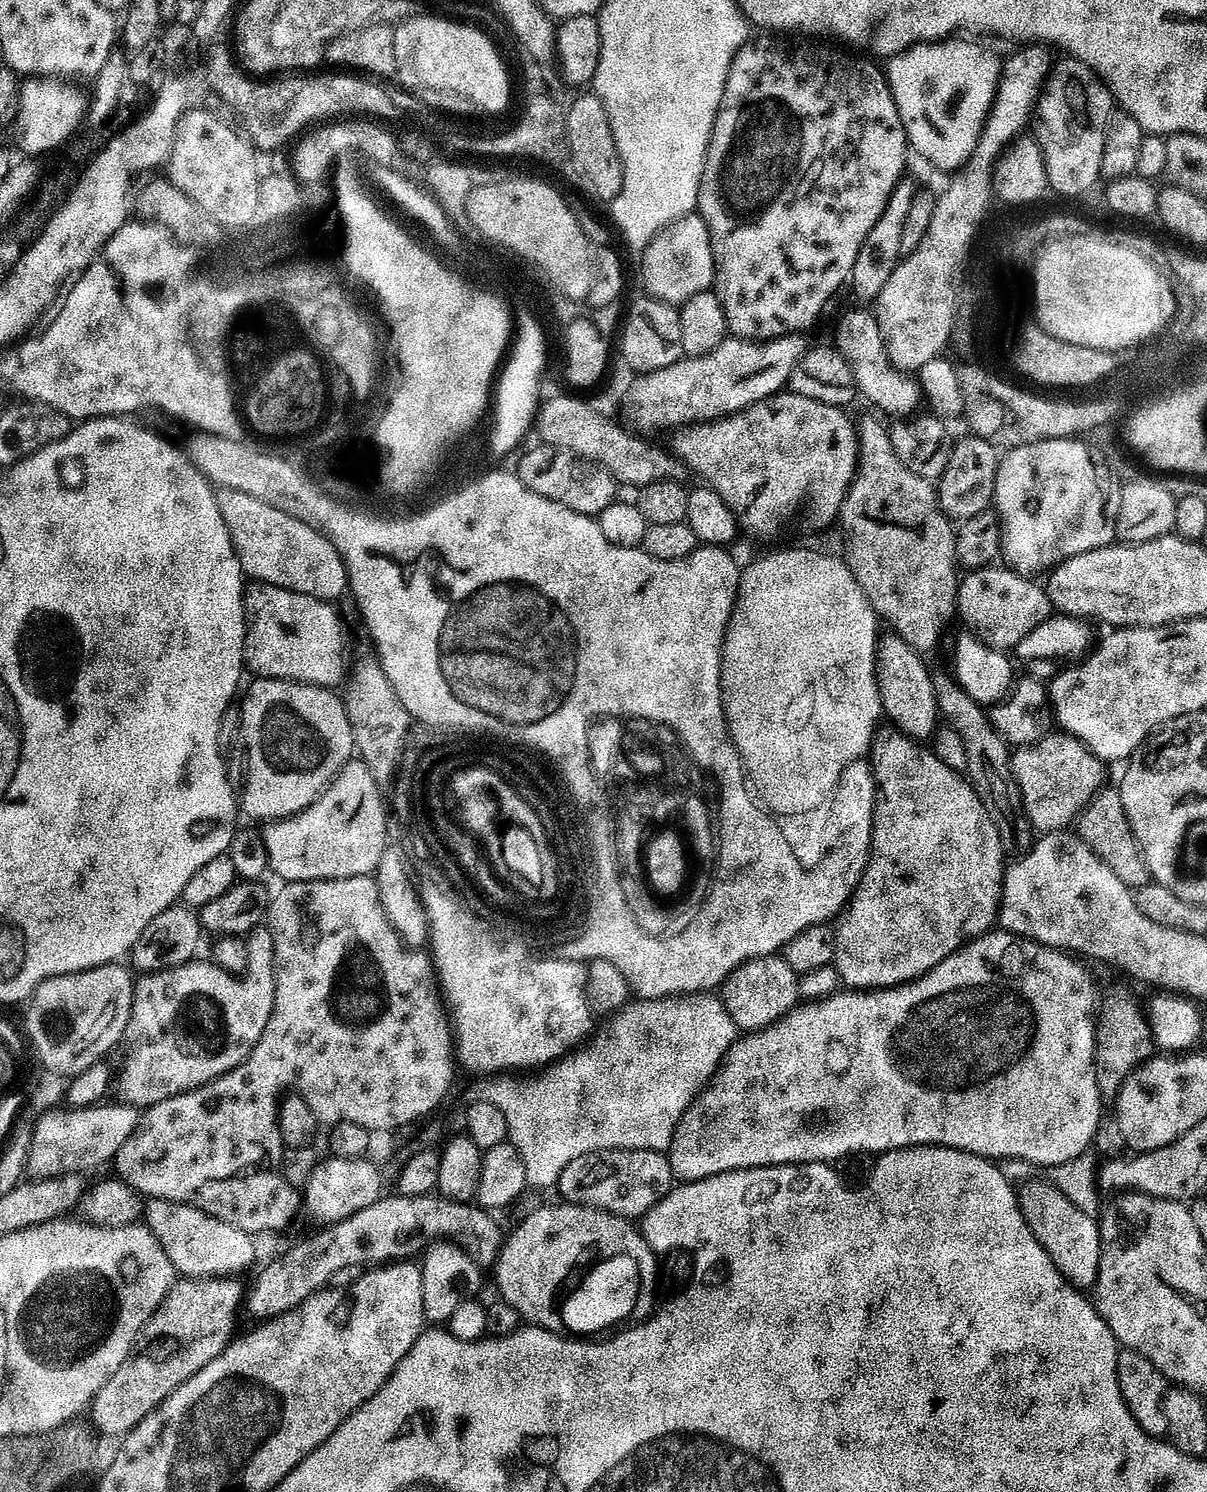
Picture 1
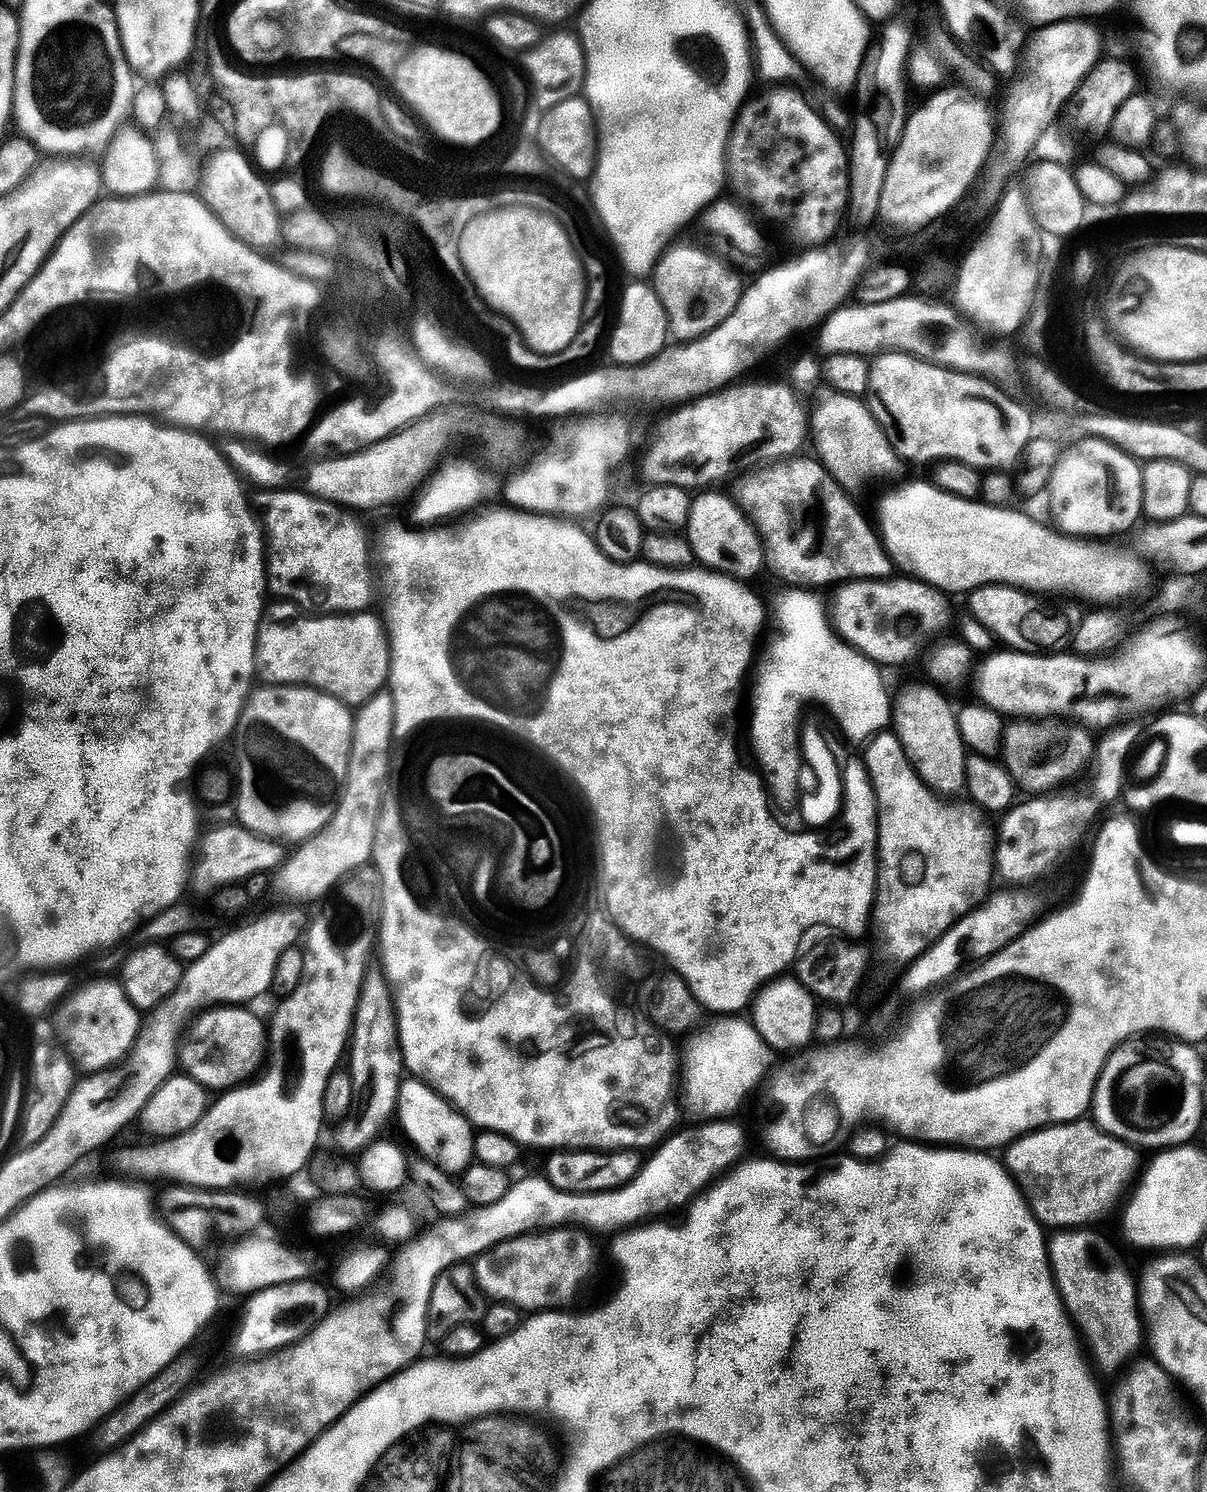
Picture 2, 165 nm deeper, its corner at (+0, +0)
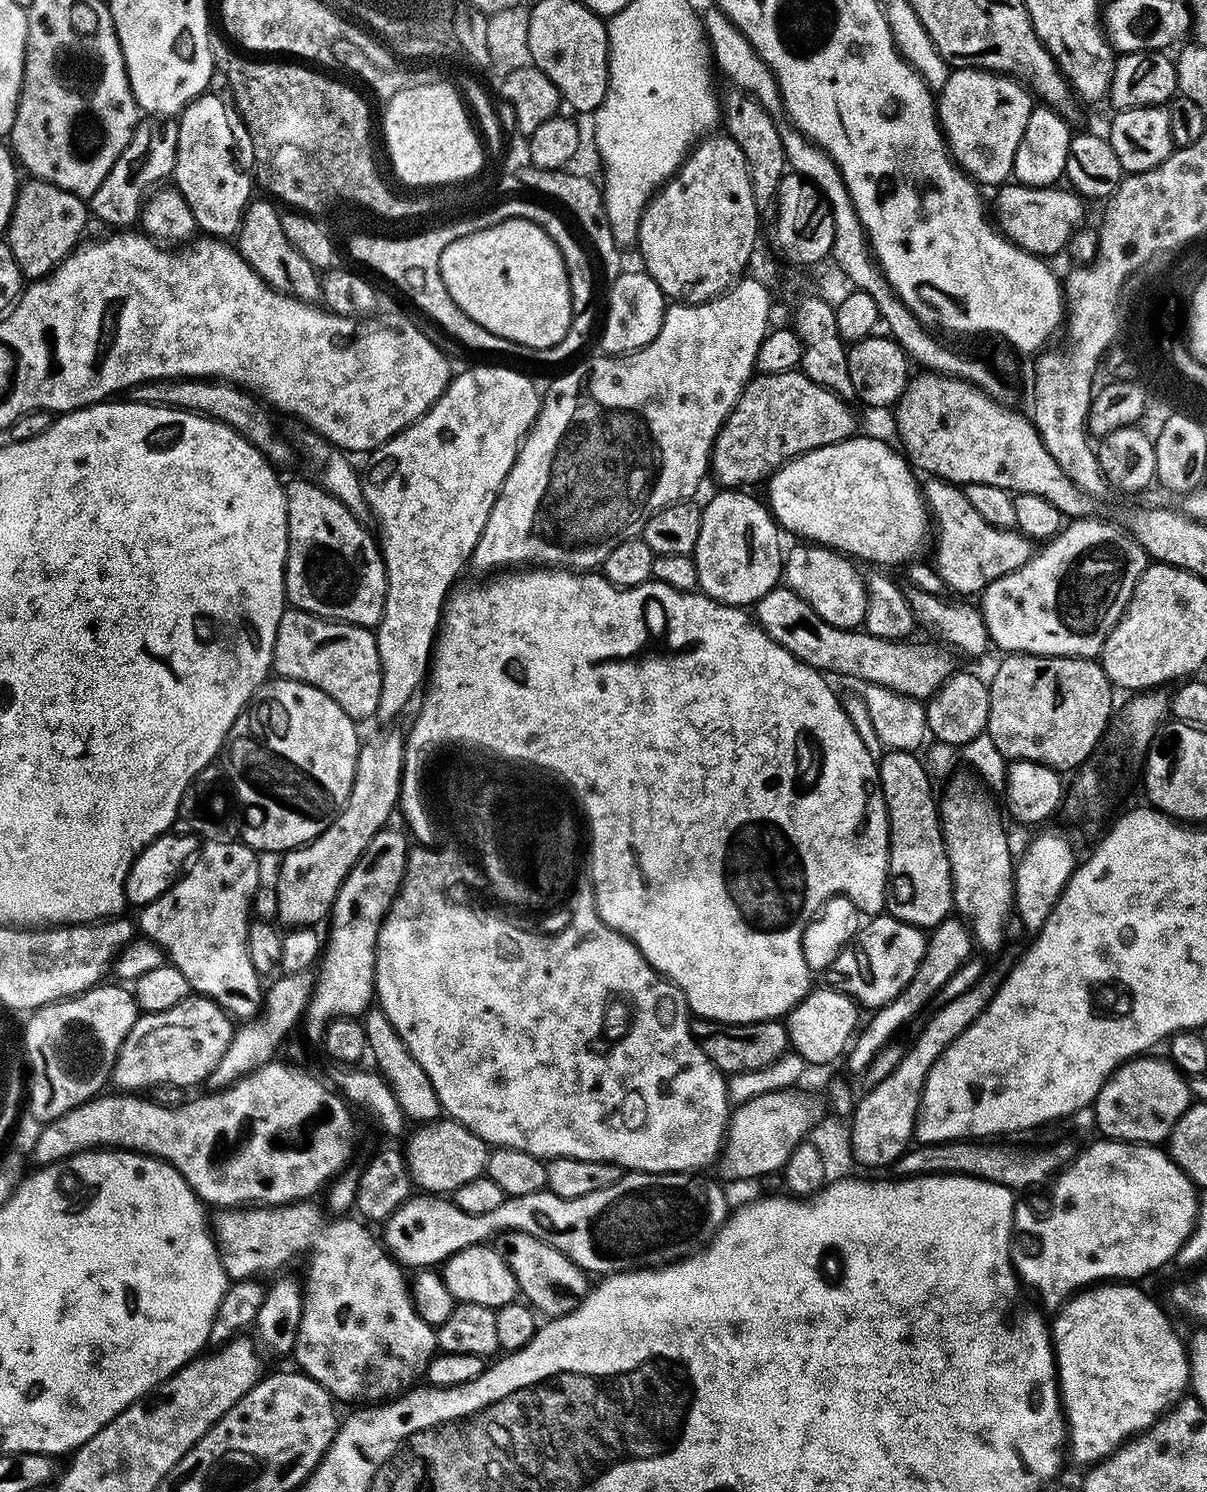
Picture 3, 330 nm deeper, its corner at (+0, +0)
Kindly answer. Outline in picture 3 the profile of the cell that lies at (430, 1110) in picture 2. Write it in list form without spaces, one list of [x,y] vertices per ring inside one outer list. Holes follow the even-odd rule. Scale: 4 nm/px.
[[[372,1010],[363,1017],[362,1025],[368,1039],[371,1059],[376,1059],[375,1071],[379,1072],[394,1090],[394,1098],[398,1098],[398,1106],[402,1106],[409,1121],[435,1122],[441,1119],[442,1109],[438,1094],[434,1090],[434,1082],[430,1082],[426,1070],[418,1066],[418,1058],[410,1054],[406,1042],[402,1042],[398,1030],[394,1030],[390,1018],[386,1018],[386,1014],[382,1011]]]

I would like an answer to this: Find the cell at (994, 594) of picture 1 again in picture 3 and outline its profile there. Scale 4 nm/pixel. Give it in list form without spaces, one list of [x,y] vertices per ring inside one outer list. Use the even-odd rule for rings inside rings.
[[[1101,518],[1073,520],[1047,545],[1044,553],[1033,555],[1016,573],[994,582],[982,593],[982,611],[988,639],[1004,654],[1026,656],[1070,656],[1078,660],[1103,657],[1110,634],[1120,624],[1124,611],[1136,593],[1138,582],[1149,568],[1148,556],[1119,523],[1107,524]]]

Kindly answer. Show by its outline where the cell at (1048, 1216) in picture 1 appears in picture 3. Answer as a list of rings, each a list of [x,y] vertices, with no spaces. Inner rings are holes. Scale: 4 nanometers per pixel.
[[[1109,1282],[1099,1286],[1093,1286],[1075,1296],[1055,1313],[1056,1325],[1051,1325],[1052,1343],[1056,1350],[1056,1370],[1060,1381],[1060,1403],[1064,1410],[1066,1421],[1066,1440],[1070,1445],[1070,1456],[1080,1464],[1095,1466],[1102,1460],[1107,1460],[1115,1452],[1128,1443],[1134,1436],[1140,1436],[1162,1419],[1166,1413],[1176,1407],[1181,1400],[1185,1399],[1190,1388],[1190,1352],[1180,1341],[1174,1325],[1168,1321],[1168,1316],[1147,1296],[1146,1293],[1132,1282]]]

